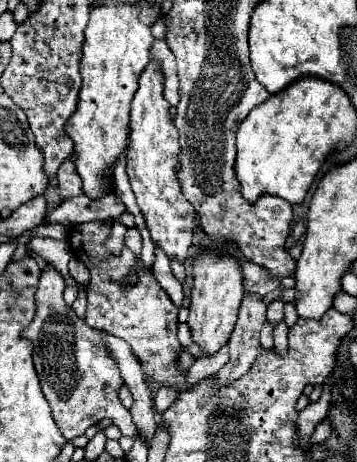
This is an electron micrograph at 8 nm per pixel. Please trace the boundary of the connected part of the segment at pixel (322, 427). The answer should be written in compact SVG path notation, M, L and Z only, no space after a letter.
M327 421L319 423L311 435L311 445L317 445L317 443L323 443L327 437L331 435L331 425Z

